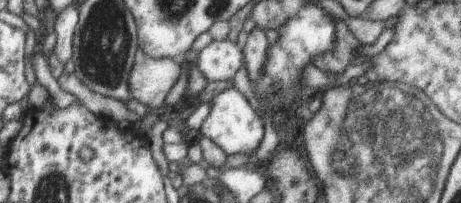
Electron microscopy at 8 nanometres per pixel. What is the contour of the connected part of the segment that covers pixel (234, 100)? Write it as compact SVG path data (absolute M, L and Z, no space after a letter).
M232 87L212 99L199 131L202 136L212 140L226 156L239 153L252 156L264 138L264 122L250 106L246 96Z

